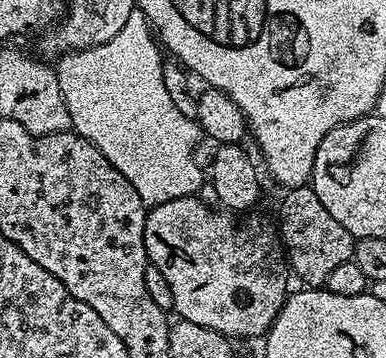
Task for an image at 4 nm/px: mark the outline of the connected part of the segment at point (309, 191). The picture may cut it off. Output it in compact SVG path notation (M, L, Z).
M313 187L292 188L285 195L278 208L276 227L289 271L293 275L295 272L303 280L303 285L325 285L331 270L340 266L340 262L348 262L353 257L356 238L351 232L344 230L344 226L340 226L340 222L336 222L336 218L332 218L328 210L324 210L324 202L316 198Z

